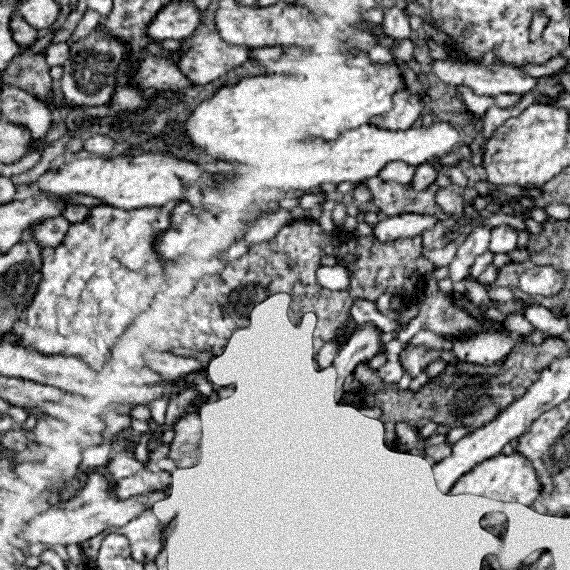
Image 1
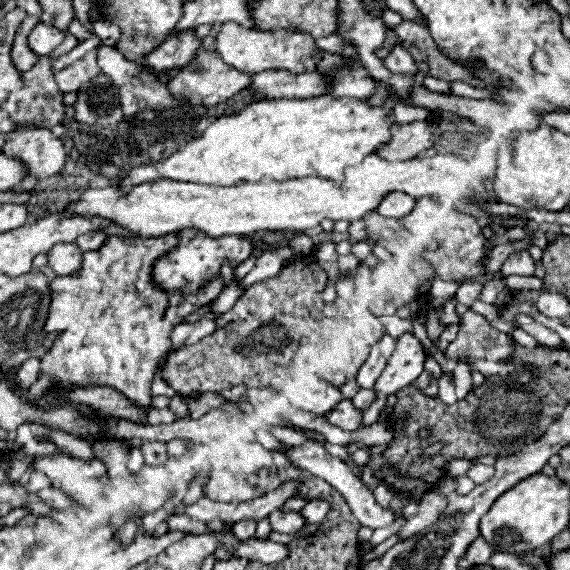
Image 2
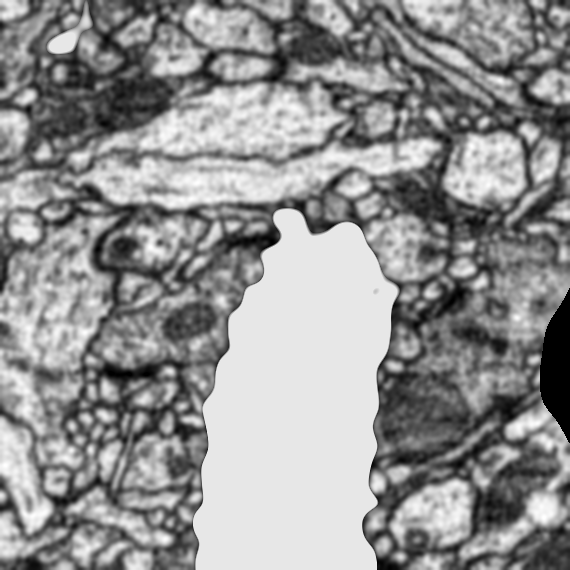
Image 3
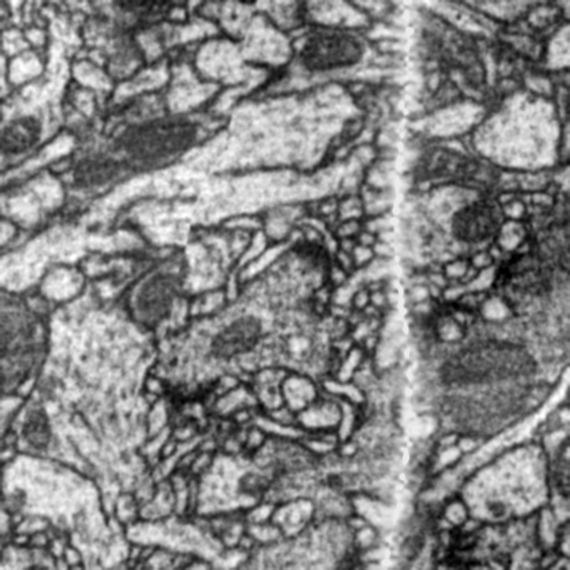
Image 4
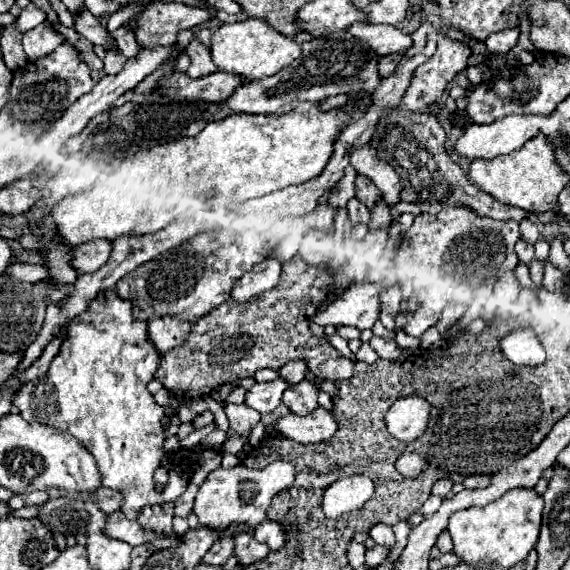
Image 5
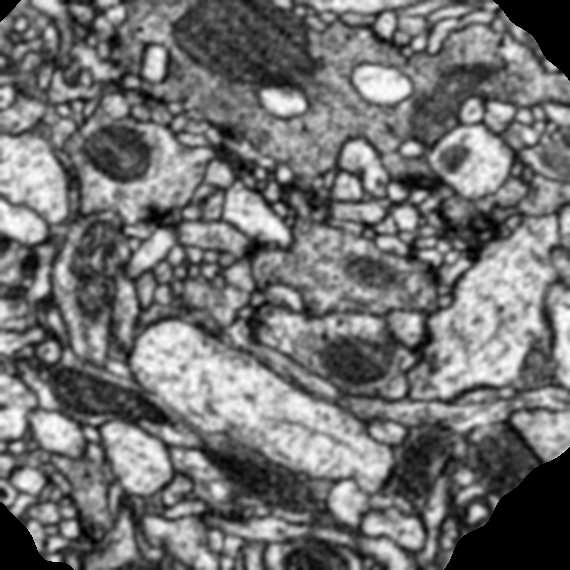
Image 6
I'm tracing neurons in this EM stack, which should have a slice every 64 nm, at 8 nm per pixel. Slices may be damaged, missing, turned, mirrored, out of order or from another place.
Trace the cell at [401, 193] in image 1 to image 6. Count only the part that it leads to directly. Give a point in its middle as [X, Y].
[146, 283]

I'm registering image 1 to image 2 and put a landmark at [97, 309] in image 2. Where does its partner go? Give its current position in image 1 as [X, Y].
[84, 282]

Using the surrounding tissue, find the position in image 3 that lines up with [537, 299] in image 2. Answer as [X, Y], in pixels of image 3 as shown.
[483, 300]

